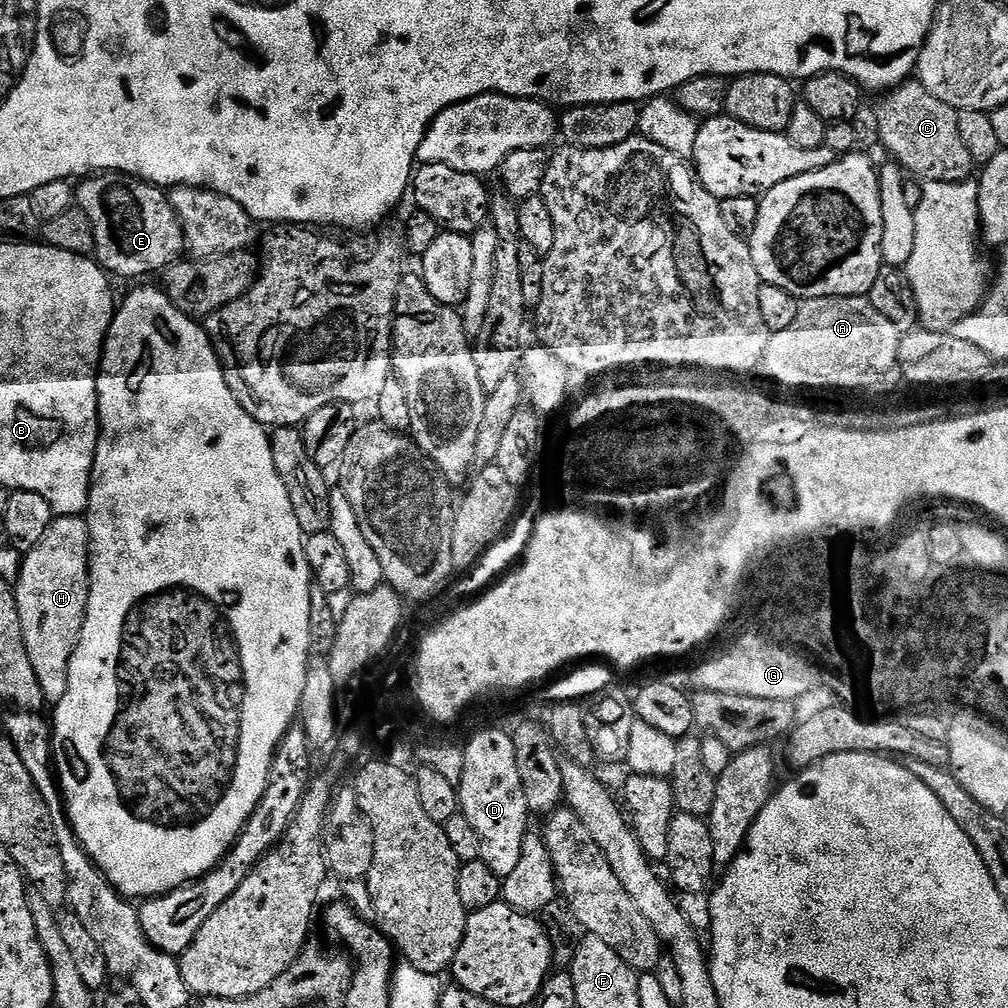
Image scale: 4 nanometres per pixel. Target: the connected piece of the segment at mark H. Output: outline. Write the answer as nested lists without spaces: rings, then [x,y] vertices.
[[[83,515],[61,516],[53,519],[50,530],[40,541],[31,545],[32,552],[23,557],[20,579],[14,584],[18,614],[22,618],[22,630],[26,650],[38,674],[40,685],[44,691],[45,701],[58,702],[68,689],[68,674],[71,670],[71,658],[78,645],[84,629],[84,619],[88,616],[88,547],[90,534],[88,521]]]

